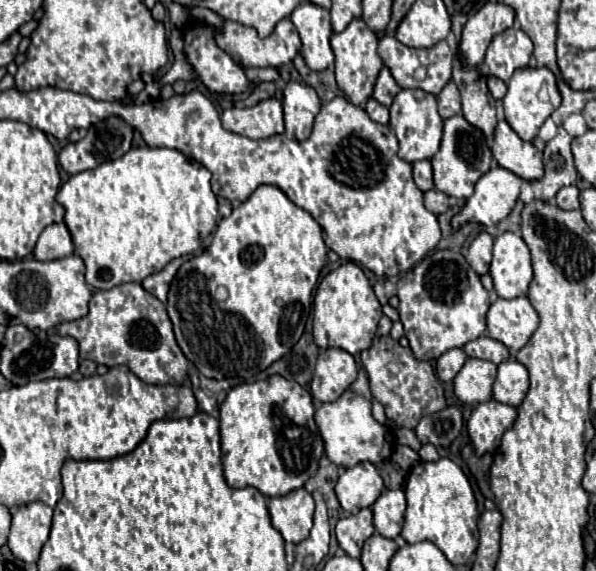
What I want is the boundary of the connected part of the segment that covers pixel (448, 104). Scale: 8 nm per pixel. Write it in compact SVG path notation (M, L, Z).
M449 81L443 87L443 91L437 95L437 103L439 103L439 115L443 119L449 119L449 117L461 113L461 97L459 97L459 89L453 81Z

